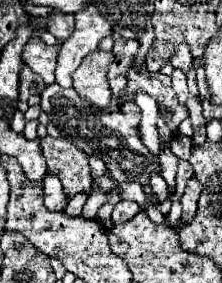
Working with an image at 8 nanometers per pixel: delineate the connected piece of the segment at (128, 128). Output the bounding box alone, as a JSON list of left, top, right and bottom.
[41,83,161,185]

